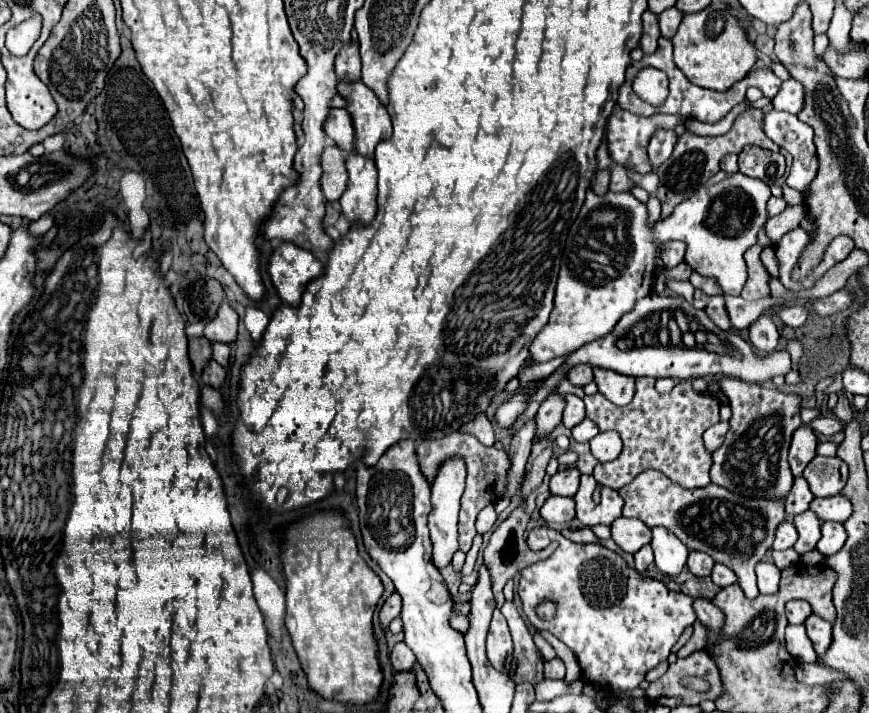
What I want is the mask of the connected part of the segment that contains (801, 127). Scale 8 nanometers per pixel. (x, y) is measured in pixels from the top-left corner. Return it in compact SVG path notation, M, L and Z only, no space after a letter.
M771 111L765 115L765 133L771 135L779 147L787 149L793 155L793 167L791 175L787 177L787 185L803 193L817 173L813 129L796 115Z

